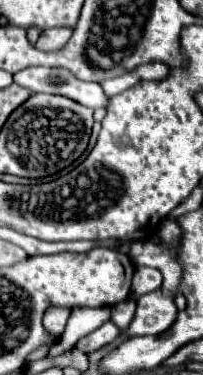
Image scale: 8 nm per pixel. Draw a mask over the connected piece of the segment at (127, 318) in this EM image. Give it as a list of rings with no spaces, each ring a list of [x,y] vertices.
[[[129,297],[129,299],[125,299],[123,303],[117,303],[117,305],[113,307],[113,311],[111,311],[111,321],[119,327],[121,333],[125,333],[127,327],[129,327],[129,323],[131,323],[131,319],[133,319],[133,315],[135,315],[135,301]]]

